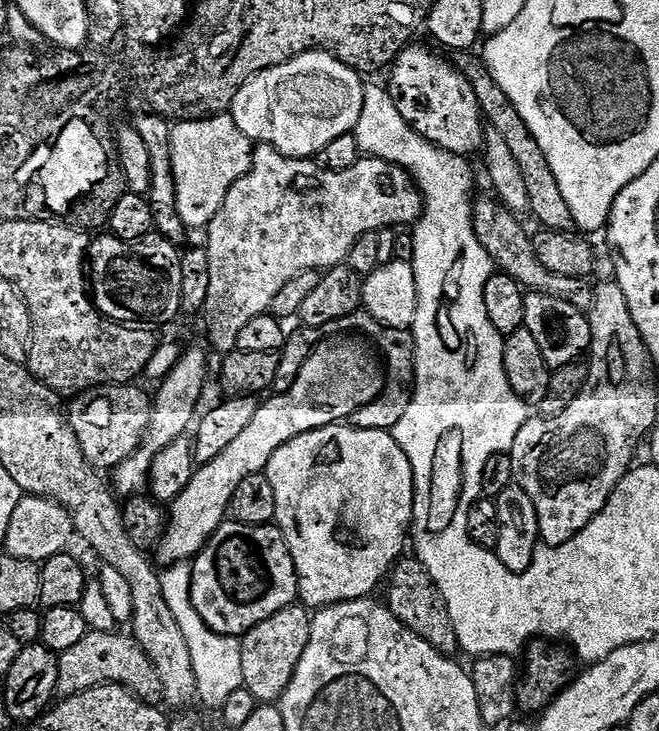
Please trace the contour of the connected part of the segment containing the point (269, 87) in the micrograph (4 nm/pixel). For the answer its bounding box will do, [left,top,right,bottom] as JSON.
[230,50,366,158]

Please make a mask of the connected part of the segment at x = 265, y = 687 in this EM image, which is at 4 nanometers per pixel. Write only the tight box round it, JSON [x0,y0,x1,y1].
[241,606,313,702]

